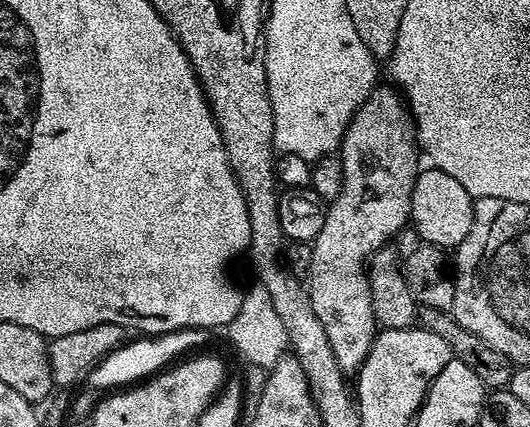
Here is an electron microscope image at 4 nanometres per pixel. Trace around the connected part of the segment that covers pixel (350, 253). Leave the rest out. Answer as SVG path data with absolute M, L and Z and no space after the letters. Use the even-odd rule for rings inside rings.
M394 87L391 88L372 88L370 97L359 107L357 114L351 119L350 126L345 130L343 142L339 145L337 153L343 171L341 194L337 194L337 198L330 201L326 209L325 226L321 226L321 234L317 234L315 243L311 245L311 284L309 280L306 289L313 302L313 314L317 314L325 338L329 340L329 347L333 350L333 358L337 360L337 366L344 374L358 373L377 335L371 305L371 288L367 285L366 279L361 277L371 257L379 249L388 247L392 243L391 239L403 227L408 227L413 186L421 171L421 148L417 143L415 121L411 118L404 97Z

